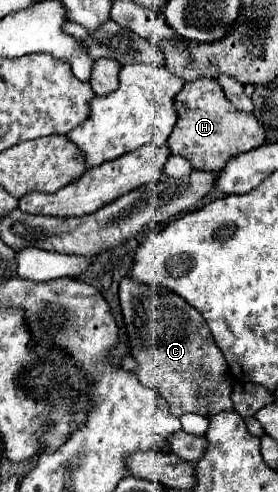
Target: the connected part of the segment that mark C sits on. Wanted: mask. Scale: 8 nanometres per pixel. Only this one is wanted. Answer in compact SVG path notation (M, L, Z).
M123 277L119 283L119 299L127 325L127 335L131 343L131 353L139 363L135 371L141 383L149 387L157 387L157 391L165 397L171 407L171 413L181 417L183 413L197 413L205 417L213 417L219 411L231 411L231 385L225 381L227 363L223 351L217 349L217 343L211 337L211 331L203 319L203 315L193 309L185 299L165 287L153 287L149 283L135 283L131 277Z

